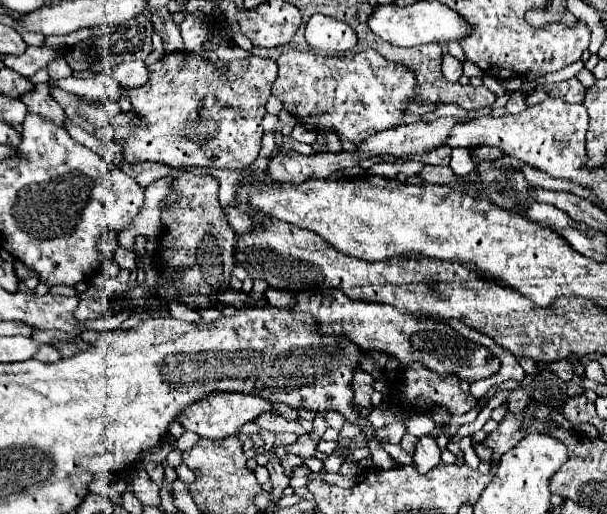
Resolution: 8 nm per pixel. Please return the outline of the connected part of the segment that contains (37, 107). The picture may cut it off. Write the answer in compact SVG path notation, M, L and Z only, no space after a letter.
M34 83L34 89L24 93L22 101L28 105L30 113L44 115L58 125L64 123L64 109L54 101L48 83Z

